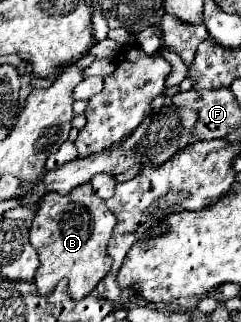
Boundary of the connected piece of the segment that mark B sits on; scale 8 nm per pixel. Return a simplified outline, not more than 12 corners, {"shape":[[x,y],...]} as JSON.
{"shape":[[83,183],[31,225],[39,295],[75,301],[111,269],[115,215]]}

